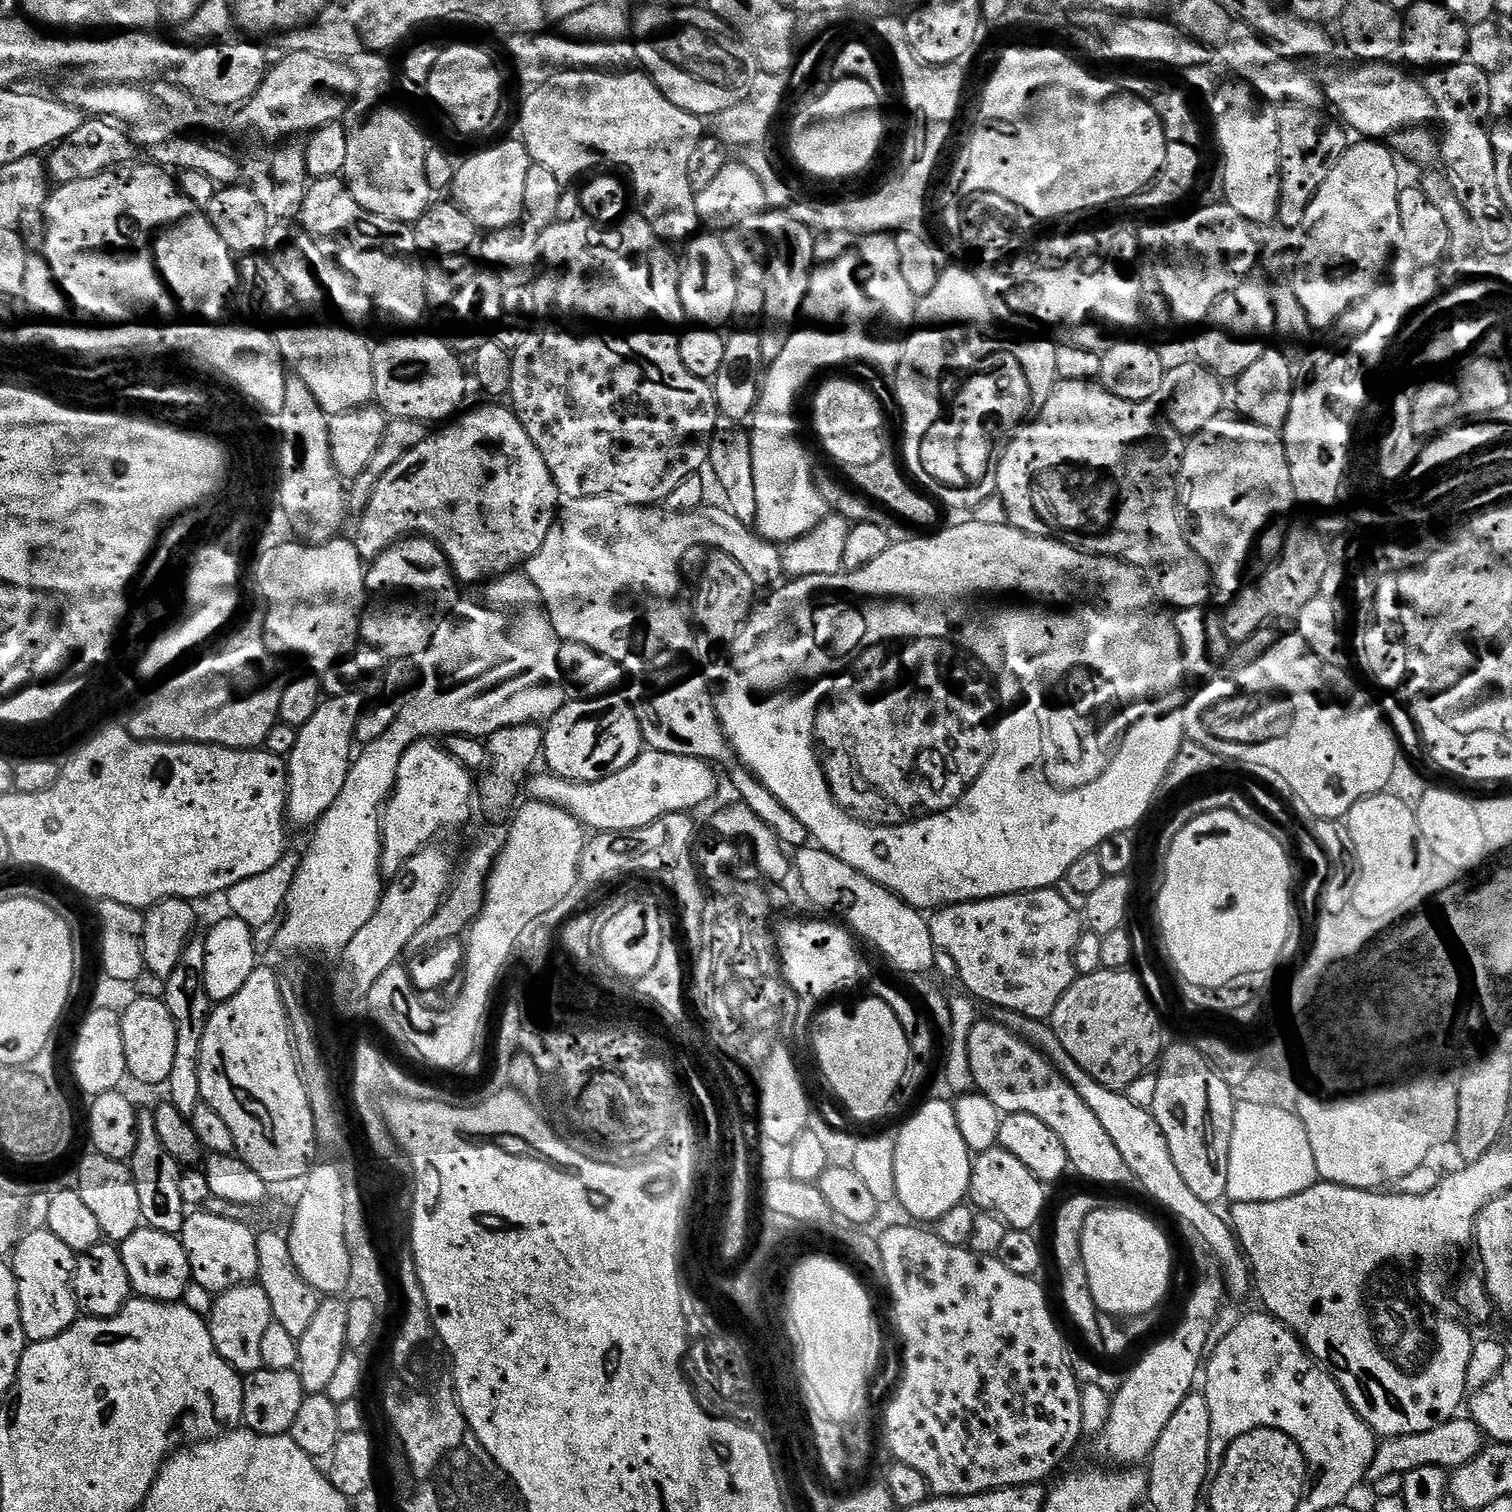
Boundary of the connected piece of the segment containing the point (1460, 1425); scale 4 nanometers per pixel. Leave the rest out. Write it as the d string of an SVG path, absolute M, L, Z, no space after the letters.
M1453 1418L1444 1424L1434 1426L1422 1434L1389 1436L1381 1439L1376 1446L1374 1462L1370 1462L1367 1479L1386 1478L1386 1474L1407 1474L1410 1470L1422 1470L1426 1466L1435 1466L1445 1470L1455 1470L1466 1466L1486 1446L1486 1437L1480 1427L1471 1418Z

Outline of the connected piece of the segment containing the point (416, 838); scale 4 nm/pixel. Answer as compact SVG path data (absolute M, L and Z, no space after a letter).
M431 739L419 740L411 744L402 754L398 762L396 786L392 789L391 797L382 809L380 817L380 874L381 877L391 878L399 872L400 867L414 854L429 847L439 832L447 828L456 828L468 816L468 803L474 800L474 776L456 761L447 747L439 748L439 743Z

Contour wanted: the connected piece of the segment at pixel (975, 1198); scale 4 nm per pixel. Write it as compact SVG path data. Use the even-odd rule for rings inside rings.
M999 1146L975 1153L970 1174L967 1199L973 1209L990 1212L1008 1225L1013 1232L1032 1232L1044 1212L1046 1185L1034 1178L1030 1170L1014 1154Z

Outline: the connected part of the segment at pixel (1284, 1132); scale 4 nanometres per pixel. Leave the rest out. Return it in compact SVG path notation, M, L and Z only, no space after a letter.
M1236 1103L1225 1192L1231 1203L1281 1201L1302 1193L1318 1181L1314 1150L1299 1115L1271 1106Z

